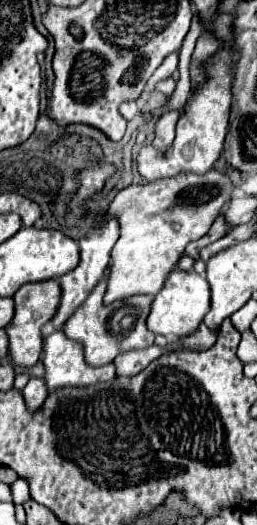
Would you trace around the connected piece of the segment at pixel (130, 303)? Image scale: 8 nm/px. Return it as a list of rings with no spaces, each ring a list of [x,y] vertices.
[[[109,267],[105,269],[103,281],[99,281],[93,289],[93,293],[81,303],[73,317],[63,325],[65,335],[69,339],[81,341],[85,345],[85,359],[89,365],[101,367],[111,363],[119,353],[129,351],[129,349],[141,349],[153,345],[155,335],[149,333],[145,325],[145,317],[149,315],[149,305],[153,303],[153,297],[127,297],[125,301],[115,301],[113,305],[103,303],[103,295],[107,289],[107,277],[109,277]]]

